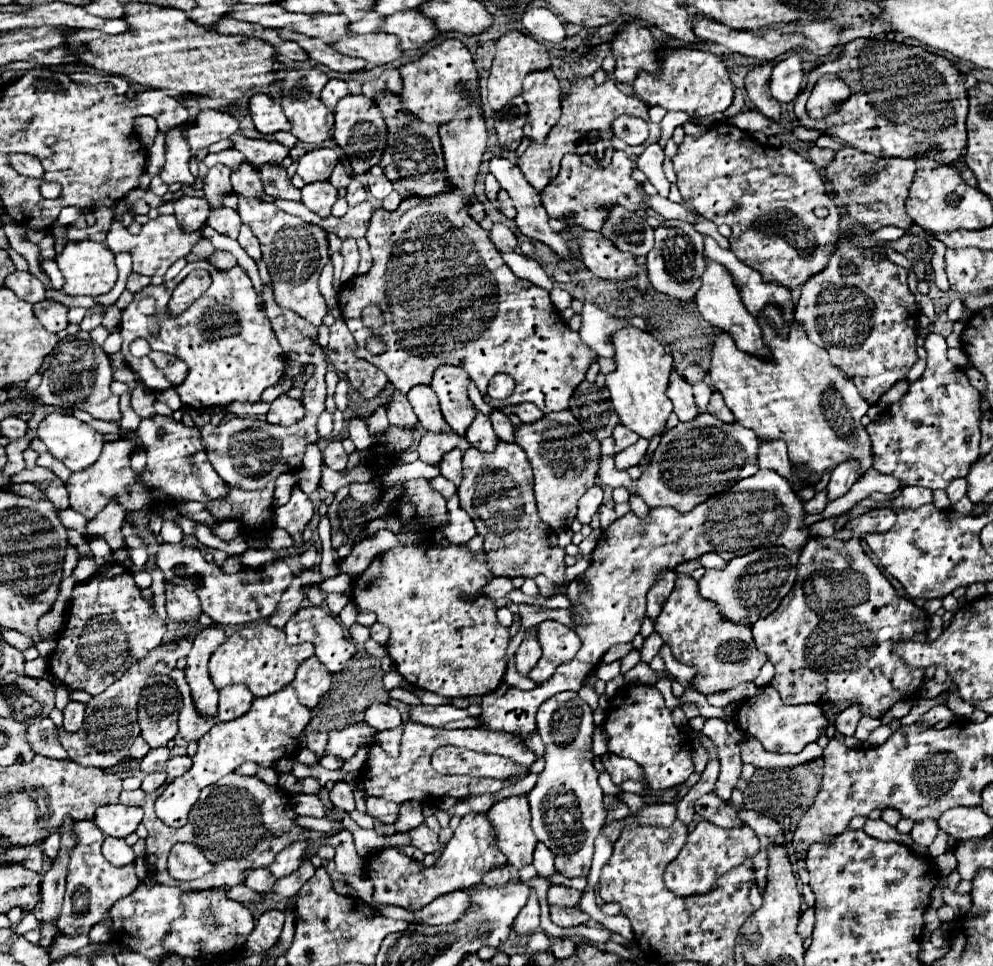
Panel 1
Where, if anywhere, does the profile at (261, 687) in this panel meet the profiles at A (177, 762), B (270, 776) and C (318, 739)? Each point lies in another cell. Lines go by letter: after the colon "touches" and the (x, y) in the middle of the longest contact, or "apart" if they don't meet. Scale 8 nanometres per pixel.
A: apart
B: apart
C: apart

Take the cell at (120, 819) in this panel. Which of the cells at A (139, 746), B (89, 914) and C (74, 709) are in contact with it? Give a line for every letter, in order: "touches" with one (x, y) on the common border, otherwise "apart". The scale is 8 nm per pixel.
A: apart
B: touches (98, 828)
C: apart

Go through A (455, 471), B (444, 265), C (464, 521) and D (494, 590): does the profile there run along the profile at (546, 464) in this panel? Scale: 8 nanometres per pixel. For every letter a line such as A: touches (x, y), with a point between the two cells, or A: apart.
A: apart
B: touches (556, 411)
C: apart
D: apart

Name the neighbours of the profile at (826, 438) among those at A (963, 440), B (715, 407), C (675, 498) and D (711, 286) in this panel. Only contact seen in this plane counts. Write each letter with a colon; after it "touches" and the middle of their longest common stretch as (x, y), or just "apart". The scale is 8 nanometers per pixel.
A: touches (871, 445)
B: touches (726, 404)
C: touches (749, 428)
D: touches (745, 351)

